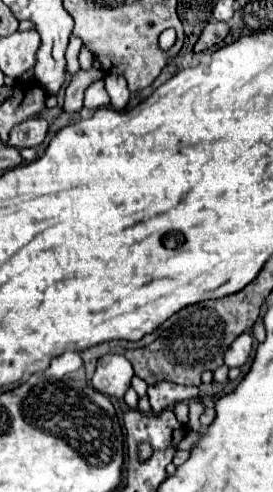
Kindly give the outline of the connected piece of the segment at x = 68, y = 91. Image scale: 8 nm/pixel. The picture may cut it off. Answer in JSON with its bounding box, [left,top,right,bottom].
[63,60,103,112]

